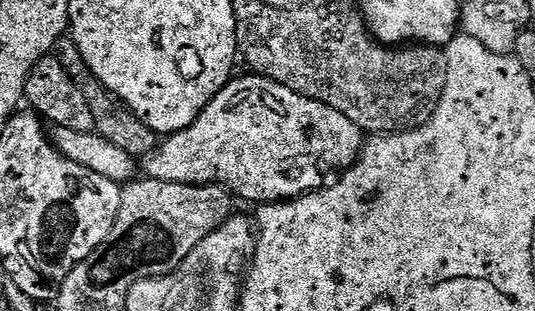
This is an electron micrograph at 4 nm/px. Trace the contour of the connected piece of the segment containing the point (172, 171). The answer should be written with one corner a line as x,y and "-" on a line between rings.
248,74
249,76
238,75
225,85
220,94
214,98
208,106
199,114
199,118
195,118
195,122
191,122
191,126
187,126
178,132
168,133
158,143
157,148
144,161
144,175
150,180
158,180
159,182
179,182
180,184
219,184
222,188
228,188
234,197
250,200
253,206
262,204
275,204
287,200
296,200
297,197
305,195
307,192
315,192
319,188
326,187
328,178
332,172
336,174
344,173
345,169
352,168
354,162
361,156
361,149
367,143
366,133
361,131
359,126
355,126
355,122
351,122
351,118
347,118
347,114
339,114
339,110
335,110
331,106
327,106
318,100
307,98
303,94
299,94
295,90
291,90
286,84
275,82
266,76
258,76
256,74

